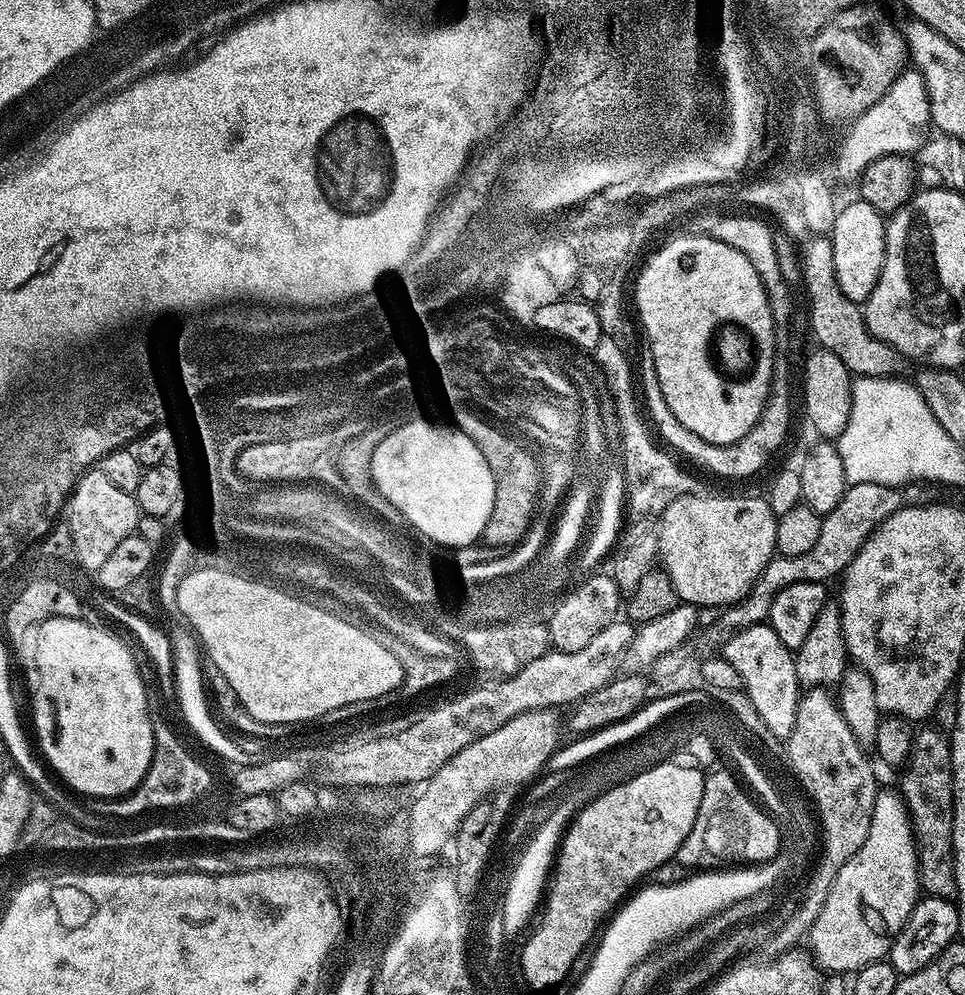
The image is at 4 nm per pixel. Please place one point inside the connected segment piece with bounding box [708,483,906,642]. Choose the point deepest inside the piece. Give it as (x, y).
(864, 507)

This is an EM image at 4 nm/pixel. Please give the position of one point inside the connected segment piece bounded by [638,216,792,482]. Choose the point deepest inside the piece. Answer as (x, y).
(753, 452)

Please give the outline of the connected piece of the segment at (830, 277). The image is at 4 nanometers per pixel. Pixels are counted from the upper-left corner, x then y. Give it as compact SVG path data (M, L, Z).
M809 235L803 241L805 243L800 248L800 264L804 267L804 288L808 291L808 316L812 319L812 332L816 335L816 344L821 348L830 350L842 358L842 362L852 373L857 376L887 376L895 377L896 372L902 365L900 353L895 352L888 344L884 344L876 336L870 335L868 327L864 321L864 314L861 305L855 300L846 298L838 286L838 274L834 270L834 250L832 249L831 239L827 235Z

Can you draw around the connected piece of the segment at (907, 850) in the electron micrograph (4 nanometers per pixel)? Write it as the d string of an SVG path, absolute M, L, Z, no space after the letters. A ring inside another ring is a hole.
M877 791L866 842L838 870L830 894L808 931L806 940L812 943L811 959L819 967L821 964L825 973L854 974L870 962L885 959L892 939L910 918L921 895L908 806L892 792Z

